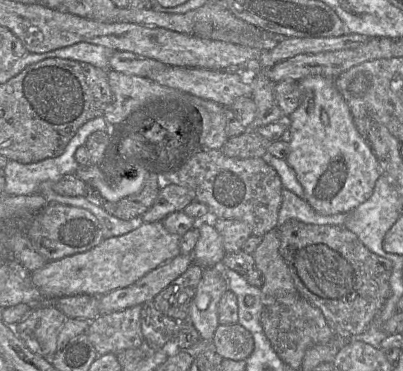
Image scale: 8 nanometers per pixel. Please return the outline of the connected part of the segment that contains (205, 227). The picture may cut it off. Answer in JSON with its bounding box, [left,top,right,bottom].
[193,218,226,267]

